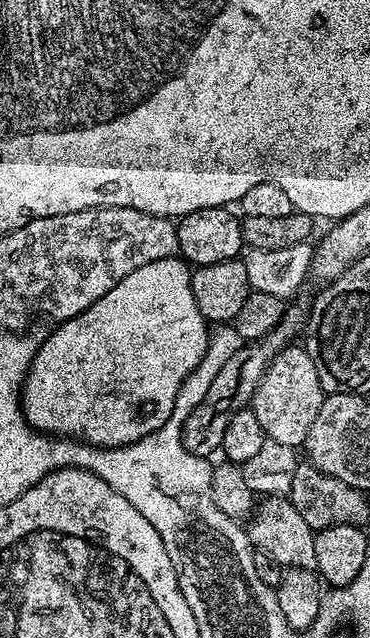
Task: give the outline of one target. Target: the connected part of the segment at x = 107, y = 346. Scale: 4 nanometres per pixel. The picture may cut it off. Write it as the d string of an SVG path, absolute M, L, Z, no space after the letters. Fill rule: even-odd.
M182 257L166 258L165 260L153 260L153 264L144 264L142 268L137 268L137 272L129 272L121 284L113 284L101 300L97 300L83 314L77 318L68 318L60 321L59 326L46 339L40 341L39 349L36 350L31 366L27 370L27 376L23 384L23 393L21 401L23 404L23 417L27 420L27 425L33 430L48 436L59 435L68 440L78 440L86 442L89 446L128 446L161 428L165 420L175 407L177 392L181 384L201 364L201 360L207 351L209 341L209 323L207 319L201 316L201 308L197 308L197 300L193 300L193 288L191 287L192 267L188 265Z

